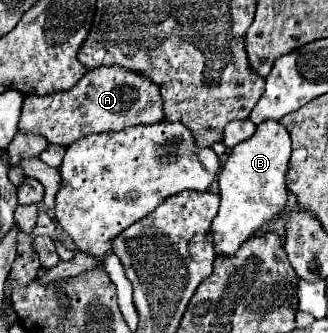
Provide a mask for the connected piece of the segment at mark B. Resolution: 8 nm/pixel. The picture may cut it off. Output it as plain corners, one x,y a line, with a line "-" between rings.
276,120
260,124
252,138
238,144
228,154
220,172
220,212
212,222
212,236
220,256
232,256
254,230
272,218
280,218
288,206
286,170
290,160
290,134

